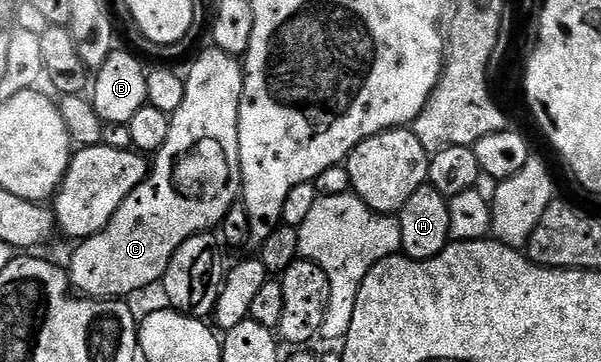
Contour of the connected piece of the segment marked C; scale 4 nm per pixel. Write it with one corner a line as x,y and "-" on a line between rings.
208,47
192,63
191,70
185,73
185,99
181,103
181,107
177,107
177,111
170,114
171,130
169,131
169,139
165,139
165,147
161,147
161,151
154,154
153,166
150,168
147,177
127,196
125,203
121,203
121,207
117,207
113,219
109,219
109,223
101,232
94,233
91,237
80,240
76,244
79,246
76,247
75,254
71,257
69,276
72,286
80,294
92,299
127,299
130,298
130,293
139,295
150,284
162,282
163,276
167,273
169,263
173,259
175,252
181,247
181,243
185,243
190,237
196,237
199,233
206,233
214,230
216,227
222,226
225,215
229,215
231,208
240,200
243,188
241,167
239,166
239,104
243,98
243,66
244,62
240,58
229,55
225,51
214,47

